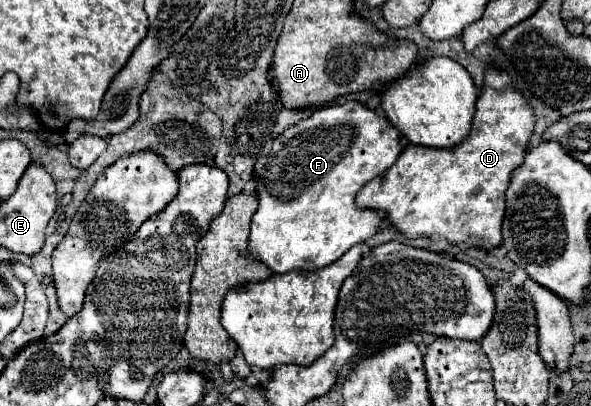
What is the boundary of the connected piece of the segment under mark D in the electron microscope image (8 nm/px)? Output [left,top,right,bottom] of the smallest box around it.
[355,68,533,250]

